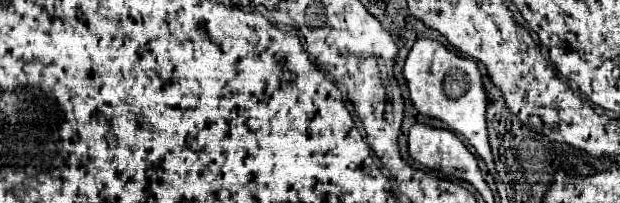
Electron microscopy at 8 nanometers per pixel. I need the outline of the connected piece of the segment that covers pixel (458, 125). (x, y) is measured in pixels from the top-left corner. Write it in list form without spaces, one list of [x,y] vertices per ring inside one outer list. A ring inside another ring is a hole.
[[[416,40],[404,64],[404,78],[408,84],[410,100],[416,106],[416,110],[430,118],[442,120],[444,124],[448,124],[448,128],[462,134],[474,146],[480,158],[486,162],[490,174],[496,174],[494,158],[488,144],[488,130],[486,130],[488,96],[478,64],[470,58],[458,56],[452,50],[446,50],[446,46],[442,46],[438,40]]]

